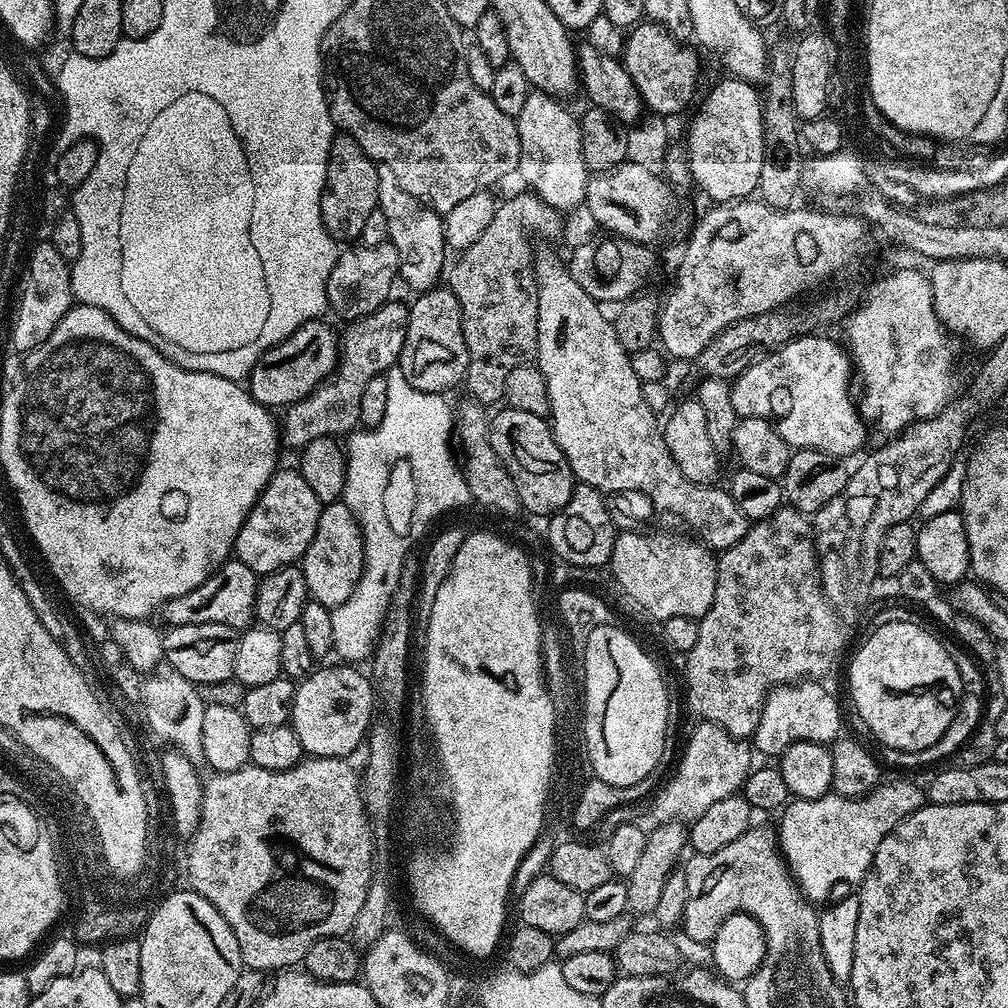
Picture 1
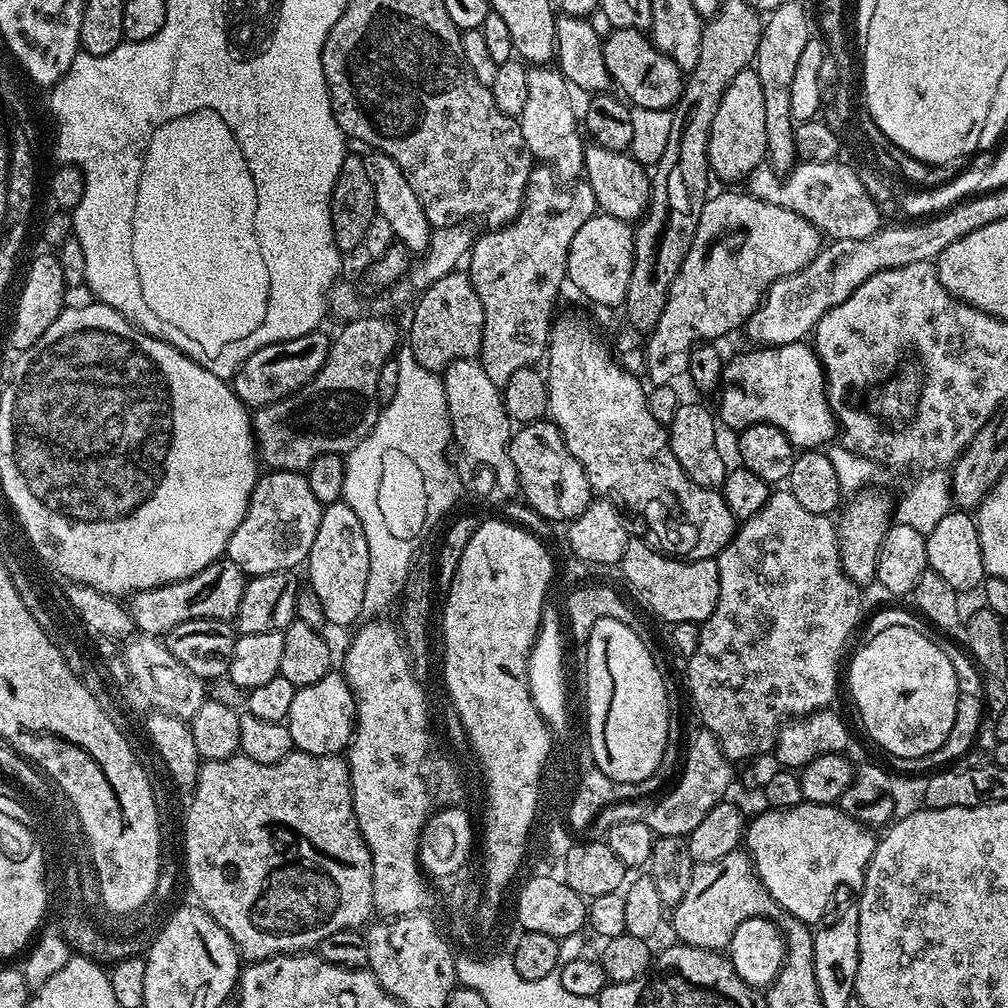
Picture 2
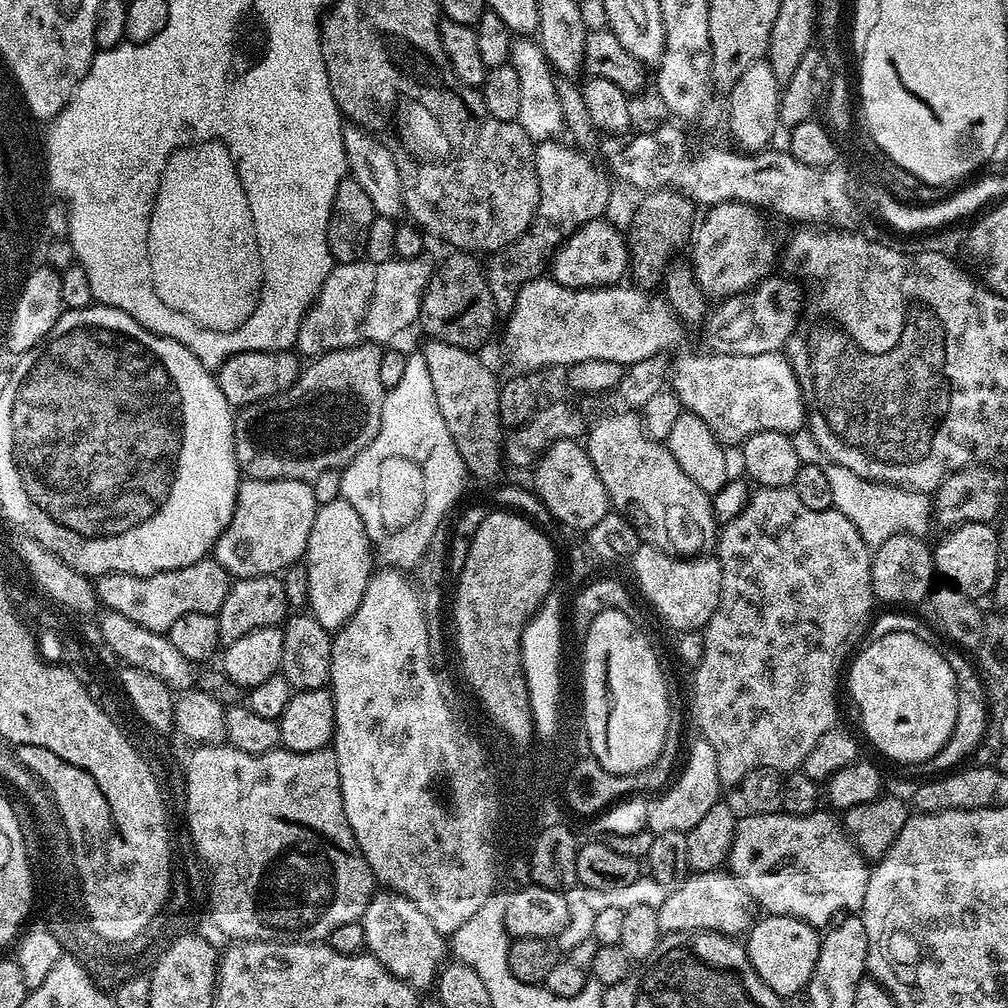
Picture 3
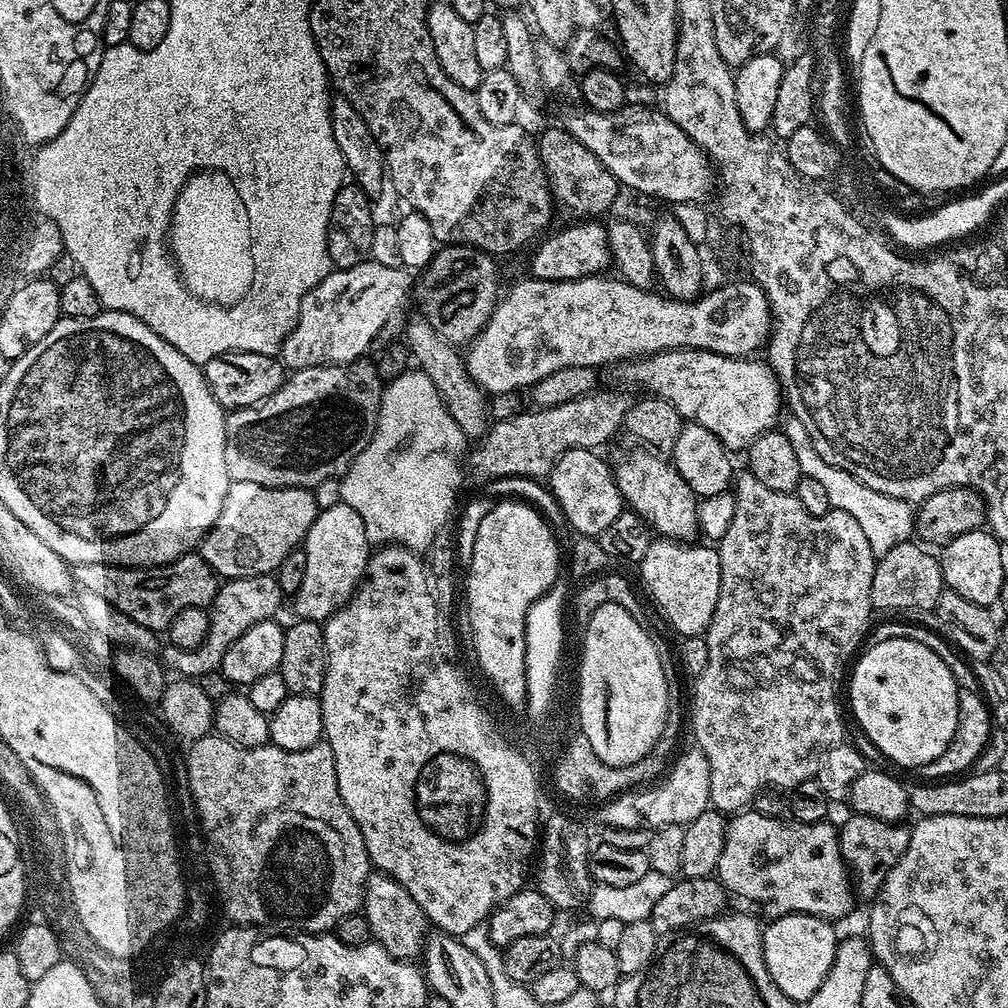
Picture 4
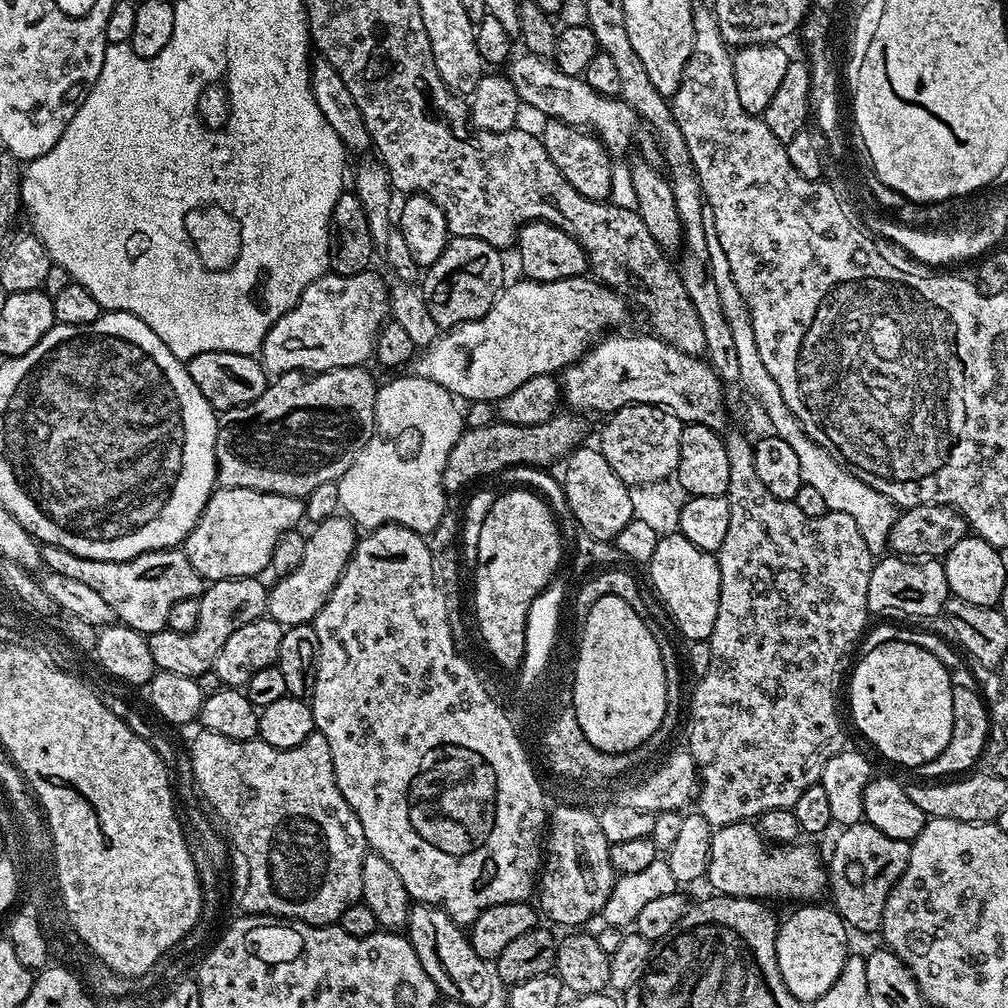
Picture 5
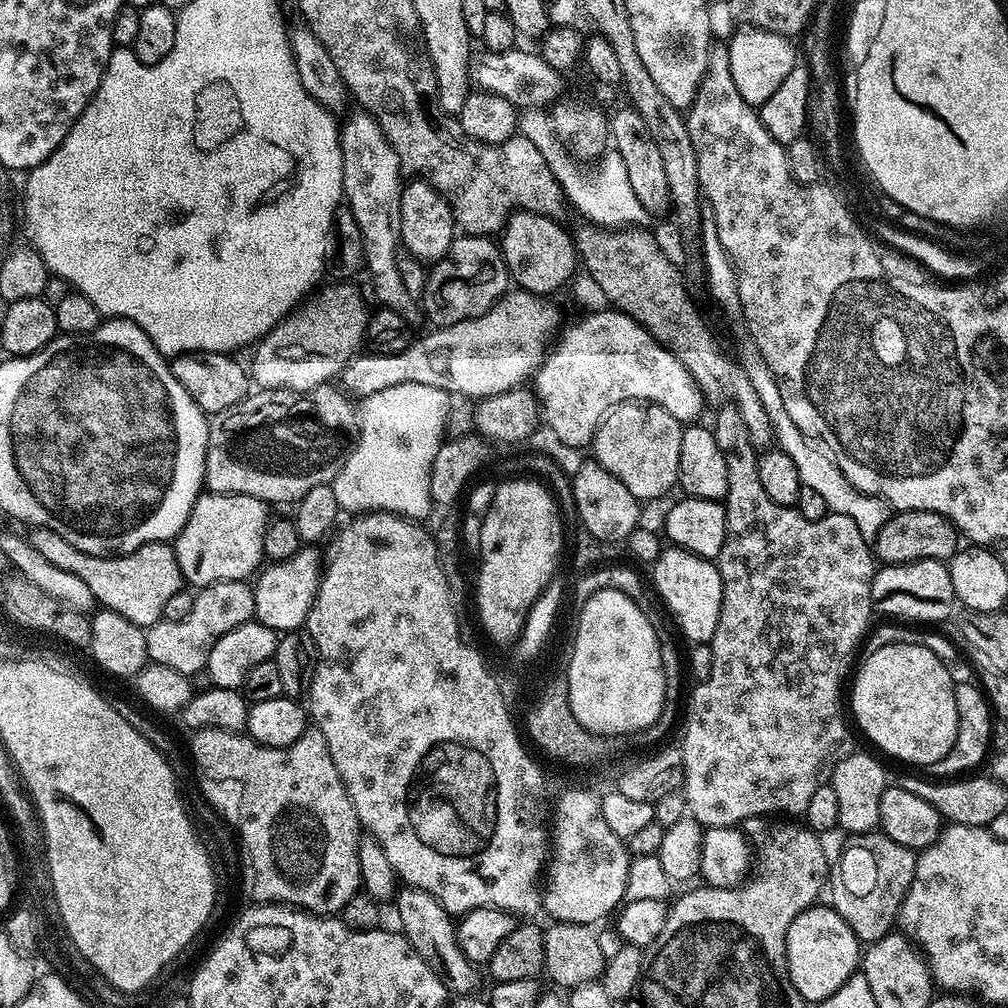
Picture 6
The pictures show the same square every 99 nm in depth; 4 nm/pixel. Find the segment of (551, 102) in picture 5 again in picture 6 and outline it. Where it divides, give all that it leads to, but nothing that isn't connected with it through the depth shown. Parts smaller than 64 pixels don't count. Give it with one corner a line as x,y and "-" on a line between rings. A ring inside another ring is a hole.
519,47
505,52
480,50
468,61
469,81
479,91
489,92
498,98
506,98
520,110
540,110
561,95
561,73
550,67
535,51
520,52

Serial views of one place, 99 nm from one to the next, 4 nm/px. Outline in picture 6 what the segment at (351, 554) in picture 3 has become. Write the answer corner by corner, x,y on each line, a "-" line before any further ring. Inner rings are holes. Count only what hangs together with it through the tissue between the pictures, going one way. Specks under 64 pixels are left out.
312,546
301,547
300,551
290,558
269,563
269,568
265,567
255,577
252,589
255,619
268,628
273,628
277,634
295,632
308,619
308,612
312,609
322,575
322,556
320,560
316,551

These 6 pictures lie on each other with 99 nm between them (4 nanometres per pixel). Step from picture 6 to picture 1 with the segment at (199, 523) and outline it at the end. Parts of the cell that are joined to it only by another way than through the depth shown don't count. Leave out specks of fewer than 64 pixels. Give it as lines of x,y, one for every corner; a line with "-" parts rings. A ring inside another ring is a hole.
277,470
240,527
234,545
235,559
250,566
250,570
257,574
276,572
279,568
295,565
314,538
321,507
320,499
314,490
310,490
310,486
306,486
306,478
302,478
299,471

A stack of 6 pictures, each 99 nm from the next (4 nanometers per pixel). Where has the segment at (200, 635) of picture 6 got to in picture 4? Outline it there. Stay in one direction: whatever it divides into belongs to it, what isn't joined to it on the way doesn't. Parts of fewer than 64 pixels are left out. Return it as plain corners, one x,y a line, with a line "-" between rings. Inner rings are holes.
275,575
237,576
223,581
214,598
209,611
210,630
206,638
192,652
184,652
180,648
165,647
162,660
169,669
176,671
180,678
197,678
219,669
222,658
226,658
226,650
250,630
250,626
258,626
258,622
273,619
280,608
280,603
286,600
286,594
278,586
-
172,667
172,668
171,668

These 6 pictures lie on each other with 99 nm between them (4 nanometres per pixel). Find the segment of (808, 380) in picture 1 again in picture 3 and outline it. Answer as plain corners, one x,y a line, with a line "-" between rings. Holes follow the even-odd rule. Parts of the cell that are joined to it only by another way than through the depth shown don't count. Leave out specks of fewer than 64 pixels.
780,352
756,357
707,355
682,357
670,384
681,405
698,414
720,441
728,442
731,436
743,438
754,432
796,434
800,427
805,427
804,396
787,356

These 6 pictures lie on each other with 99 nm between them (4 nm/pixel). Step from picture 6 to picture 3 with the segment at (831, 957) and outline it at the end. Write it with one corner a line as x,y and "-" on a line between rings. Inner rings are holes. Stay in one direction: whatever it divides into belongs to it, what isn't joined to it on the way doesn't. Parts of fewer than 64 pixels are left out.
768,914
763,918
765,920
757,919
753,923
746,936
748,957
754,970
761,976
762,982
766,982
766,986
770,986
770,990
781,998
789,998
795,992
803,993
818,962
821,933
813,925
793,916

